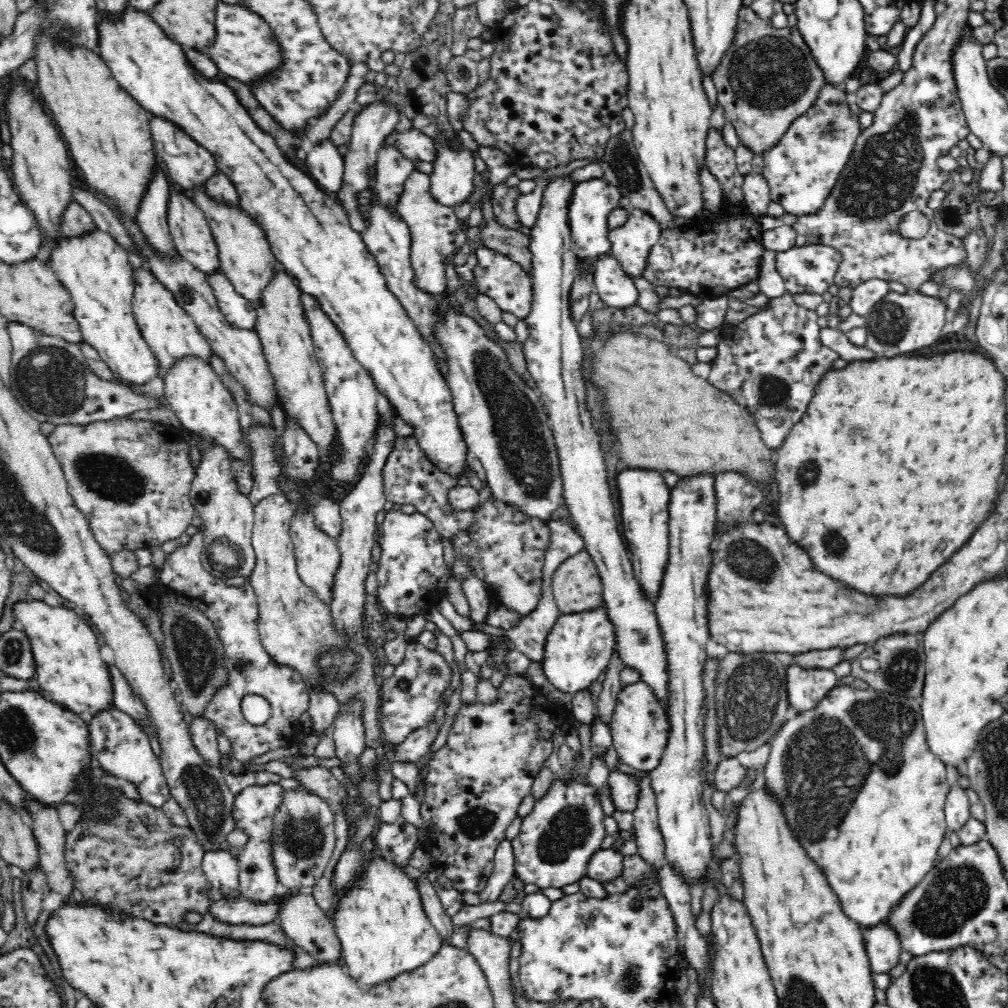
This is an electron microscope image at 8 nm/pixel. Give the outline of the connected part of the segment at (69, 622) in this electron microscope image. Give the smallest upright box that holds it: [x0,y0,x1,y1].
[12,596,113,716]

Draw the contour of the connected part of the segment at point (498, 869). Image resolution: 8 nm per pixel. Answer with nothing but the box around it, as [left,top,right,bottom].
[479,837,516,902]

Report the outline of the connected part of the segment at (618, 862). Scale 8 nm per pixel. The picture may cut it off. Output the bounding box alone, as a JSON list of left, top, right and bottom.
[586,849,625,884]

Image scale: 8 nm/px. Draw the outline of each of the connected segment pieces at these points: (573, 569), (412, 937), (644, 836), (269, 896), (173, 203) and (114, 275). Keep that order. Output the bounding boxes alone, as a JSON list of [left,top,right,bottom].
[[553,549,603,615],[333,858,443,990],[633,777,667,868],[233,783,282,905],[168,193,222,276],[48,231,166,389]]

